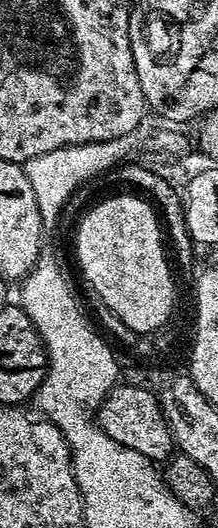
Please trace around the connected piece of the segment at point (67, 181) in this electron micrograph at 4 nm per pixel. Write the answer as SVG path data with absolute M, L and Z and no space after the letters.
M143 123L127 135L119 135L119 139L59 147L59 151L47 151L47 155L35 155L35 159L27 159L23 162L27 183L31 183L31 191L35 191L35 203L39 203L42 222L56 222L67 199L71 199L71 195L80 185L88 185L94 180L92 177L100 178L110 169L116 169L128 158L125 157L128 153L135 152L137 147L144 143L148 133L148 124Z

